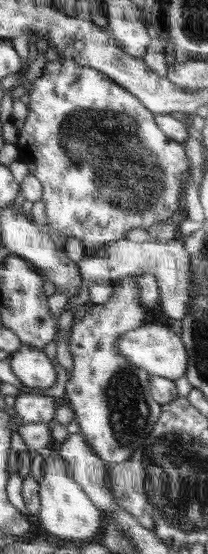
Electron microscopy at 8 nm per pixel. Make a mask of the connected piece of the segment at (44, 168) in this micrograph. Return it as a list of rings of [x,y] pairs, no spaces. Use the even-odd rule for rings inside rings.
[[[65,59],[47,62],[43,68],[42,76],[33,80],[29,90],[30,102],[27,104],[28,115],[23,127],[18,129],[16,148],[18,157],[16,161],[25,163],[29,174],[34,175],[42,185],[42,200],[45,202],[45,214],[47,224],[55,231],[63,232],[65,237],[79,239],[84,247],[85,256],[93,255],[99,251],[99,247],[112,241],[125,239],[129,230],[140,228],[145,231],[151,230],[153,225],[159,225],[168,221],[181,208],[179,202],[183,194],[187,180],[192,177],[185,148],[182,142],[169,139],[154,120],[154,114],[149,111],[130,91],[117,85],[108,75],[88,65],[77,65],[74,61]]]

